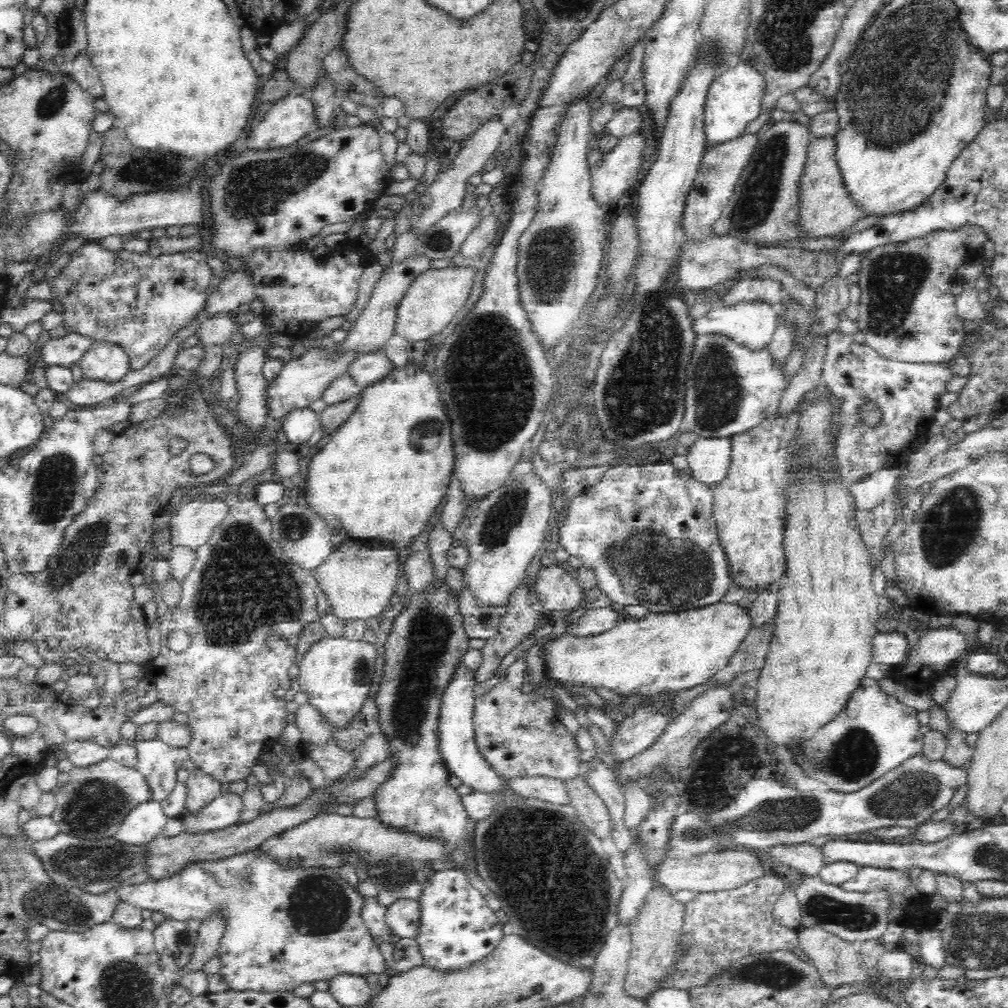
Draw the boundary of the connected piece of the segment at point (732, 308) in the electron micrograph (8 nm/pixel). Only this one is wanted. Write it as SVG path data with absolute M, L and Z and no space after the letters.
M754 299L753 301L740 301L723 307L714 307L704 316L696 318L691 322L691 329L694 334L726 334L738 343L748 345L750 349L761 349L768 345L778 322L777 307L764 301Z

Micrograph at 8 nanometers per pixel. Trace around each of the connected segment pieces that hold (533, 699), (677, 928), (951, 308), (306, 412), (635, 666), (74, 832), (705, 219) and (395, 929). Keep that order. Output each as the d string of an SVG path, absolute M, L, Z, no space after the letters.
M516 658L504 678L484 696L475 698L475 743L491 770L504 778L544 776L560 780L580 775L586 780L586 762L578 759L576 737L560 723L554 704L540 700L535 692L522 693L526 658Z
M662 885L653 886L644 896L642 908L636 912L630 926L631 951L625 978L625 990L629 996L639 1001L644 1000L660 988L661 981L675 963L684 918L684 904L680 904L674 893L667 891Z
M962 226L956 230L933 230L916 239L901 243L886 243L875 246L861 255L862 264L858 270L860 298L857 305L857 330L865 334L865 342L882 358L910 363L949 363L958 355L958 347L966 335L964 322L955 307L957 296L952 294L950 280L960 264L976 256L976 250L987 237L977 226Z
M310 408L295 409L289 413L282 419L288 441L296 446L308 442L314 431L320 428L319 418Z
M720 601L678 613L648 612L638 619L624 617L614 628L592 638L574 638L567 633L562 634L542 646L541 652L545 654L542 660L547 677L556 680L559 687L562 684L589 689L604 687L618 695L626 693L653 695L660 691L688 690L706 684L716 672L726 668L752 627L749 608L738 603Z
M110 757L86 768L72 768L69 780L57 792L56 810L51 814L59 831L80 839L115 837L124 817L139 804L152 800L152 787L137 767L126 767Z
M744 132L728 141L712 143L705 148L696 177L683 198L681 226L684 234L696 241L714 235L708 228L720 218L724 207L728 204L735 190L736 182L754 154L757 142L756 134L752 134L752 132L745 134Z
M398 900L387 907L384 923L395 938L415 938L419 928L420 911L417 900Z

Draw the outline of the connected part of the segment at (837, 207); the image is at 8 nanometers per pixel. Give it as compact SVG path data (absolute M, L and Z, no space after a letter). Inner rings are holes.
M834 137L812 138L808 145L804 172L798 179L797 186L797 217L793 224L797 236L806 238L836 236L850 230L858 220L863 218L861 212L853 205L853 200L847 197L834 153Z

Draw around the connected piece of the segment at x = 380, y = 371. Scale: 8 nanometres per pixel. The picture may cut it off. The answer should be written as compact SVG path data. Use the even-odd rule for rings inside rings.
M380 349L359 355L359 358L349 367L349 376L362 392L384 378L390 377L395 369L396 367L390 362L386 353Z

